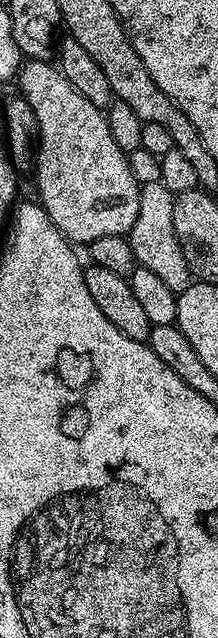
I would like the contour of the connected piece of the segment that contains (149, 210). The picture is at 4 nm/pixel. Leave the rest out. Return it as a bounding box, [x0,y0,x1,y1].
[128,182,192,293]

